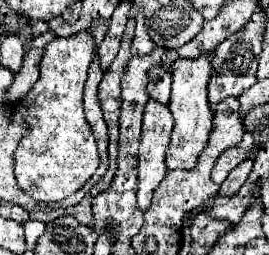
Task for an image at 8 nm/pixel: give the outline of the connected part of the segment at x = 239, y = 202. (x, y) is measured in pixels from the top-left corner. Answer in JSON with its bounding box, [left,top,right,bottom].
[203,184,253,224]

